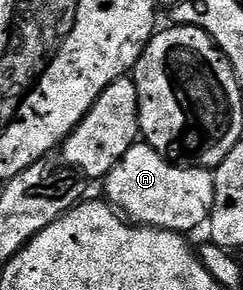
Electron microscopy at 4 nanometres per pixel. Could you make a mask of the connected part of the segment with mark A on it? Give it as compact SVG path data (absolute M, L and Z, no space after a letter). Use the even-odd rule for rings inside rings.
M138 141L120 158L116 167L103 180L102 186L108 196L107 202L123 213L133 224L145 227L160 227L163 231L179 231L189 233L195 227L209 222L214 205L214 175L211 170L203 167L177 165L164 156L159 155L154 148L143 141Z

